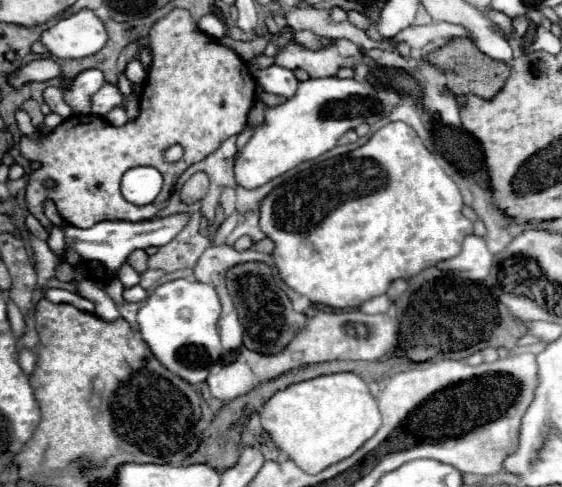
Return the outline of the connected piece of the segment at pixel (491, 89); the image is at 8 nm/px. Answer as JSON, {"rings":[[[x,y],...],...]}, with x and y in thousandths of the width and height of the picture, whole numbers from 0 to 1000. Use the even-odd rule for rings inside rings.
{"rings":[[[806,78],[799,82],[799,90],[778,99],[774,107],[767,107],[756,127],[778,136],[795,160],[795,177],[806,189],[824,189],[824,193],[845,193],[852,201],[877,201],[899,172],[902,156],[906,156],[906,136],[895,127],[884,127],[877,119],[870,119],[867,111],[859,111],[842,82],[835,78]]]}

